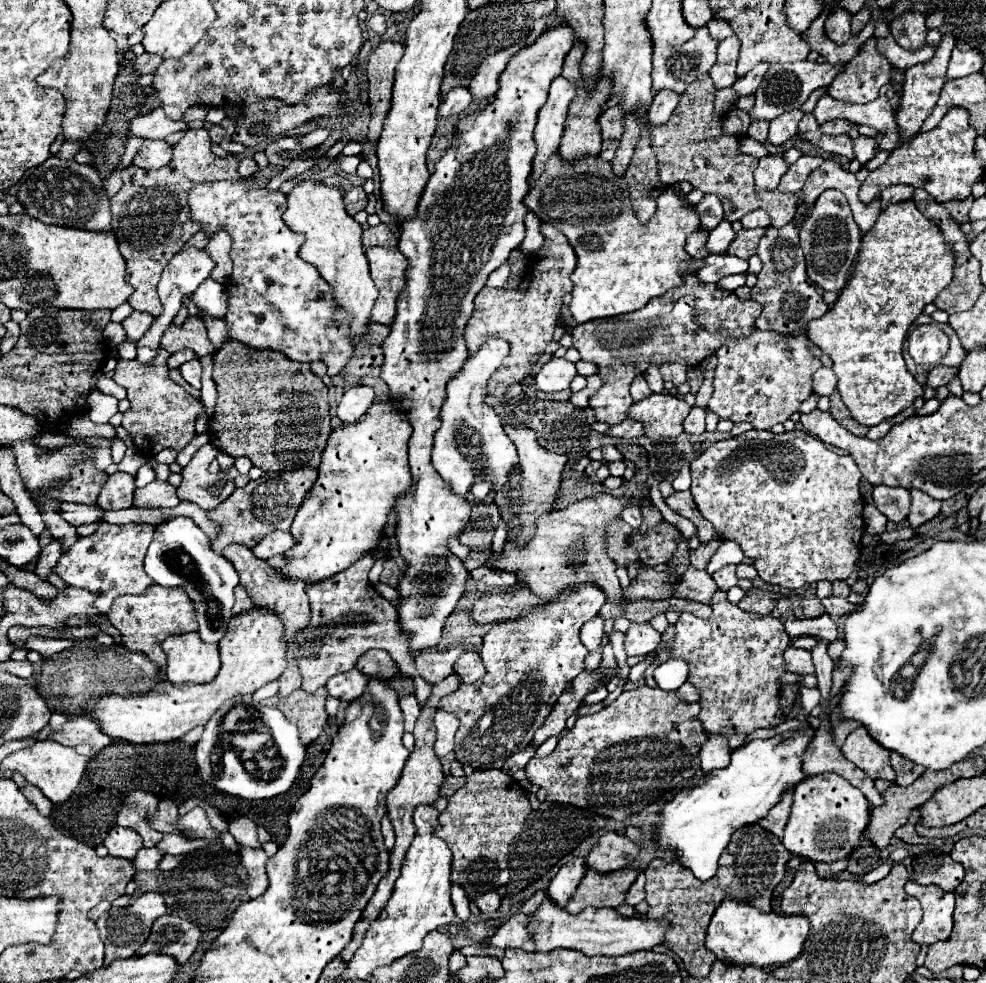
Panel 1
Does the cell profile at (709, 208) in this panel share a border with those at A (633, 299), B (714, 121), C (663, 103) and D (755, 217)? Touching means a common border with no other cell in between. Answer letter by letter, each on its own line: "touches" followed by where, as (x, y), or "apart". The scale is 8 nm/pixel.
A: touches (698, 215)
B: touches (720, 200)
C: apart
D: apart

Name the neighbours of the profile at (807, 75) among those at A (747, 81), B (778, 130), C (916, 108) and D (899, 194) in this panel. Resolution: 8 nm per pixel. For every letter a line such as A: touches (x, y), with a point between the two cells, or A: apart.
A: touches (762, 79)
B: touches (785, 113)
C: apart
D: apart

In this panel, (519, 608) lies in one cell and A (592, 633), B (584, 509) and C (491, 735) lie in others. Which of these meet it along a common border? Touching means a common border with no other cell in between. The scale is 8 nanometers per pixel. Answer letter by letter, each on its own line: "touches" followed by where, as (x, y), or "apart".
A: apart
B: touches (535, 593)
C: touches (509, 620)

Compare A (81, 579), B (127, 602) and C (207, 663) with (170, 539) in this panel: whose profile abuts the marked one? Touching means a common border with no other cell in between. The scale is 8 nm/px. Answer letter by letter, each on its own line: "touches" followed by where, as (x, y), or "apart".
A: touches (145, 556)
B: touches (187, 597)
C: touches (203, 640)

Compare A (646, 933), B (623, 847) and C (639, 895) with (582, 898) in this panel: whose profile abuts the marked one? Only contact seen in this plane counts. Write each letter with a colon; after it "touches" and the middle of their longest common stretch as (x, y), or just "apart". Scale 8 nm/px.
A: touches (588, 907)
B: touches (606, 871)
C: touches (630, 887)

